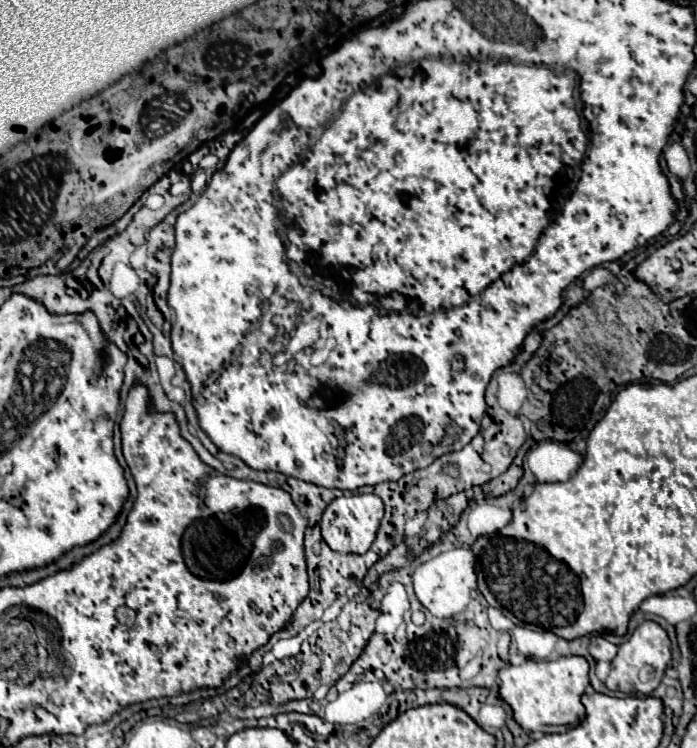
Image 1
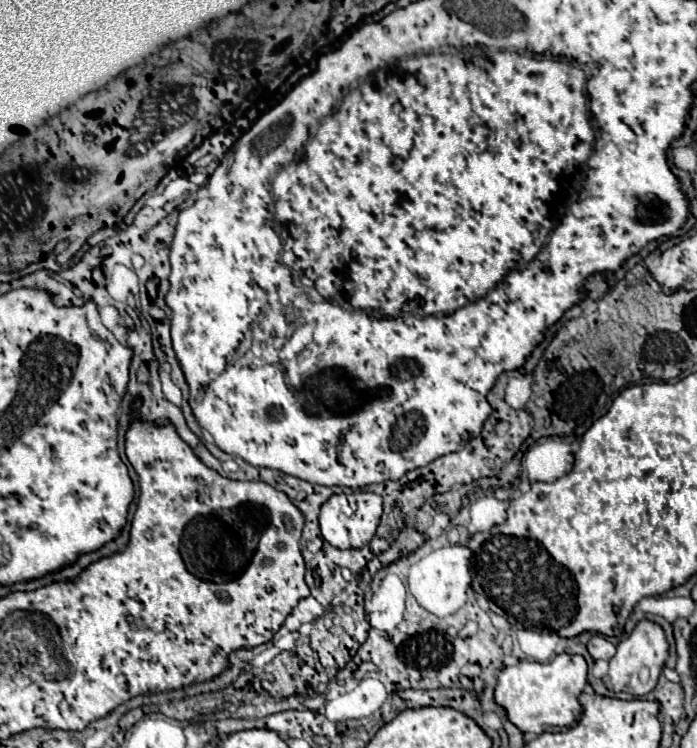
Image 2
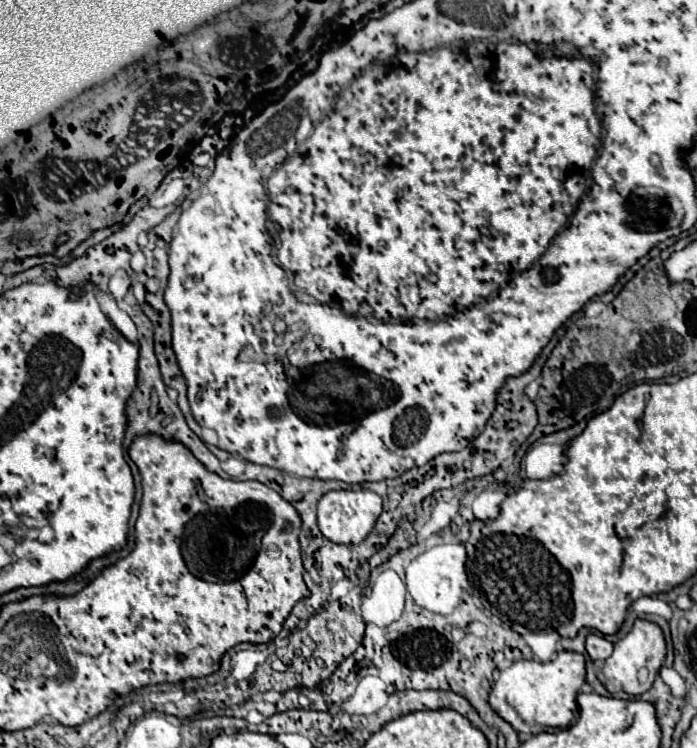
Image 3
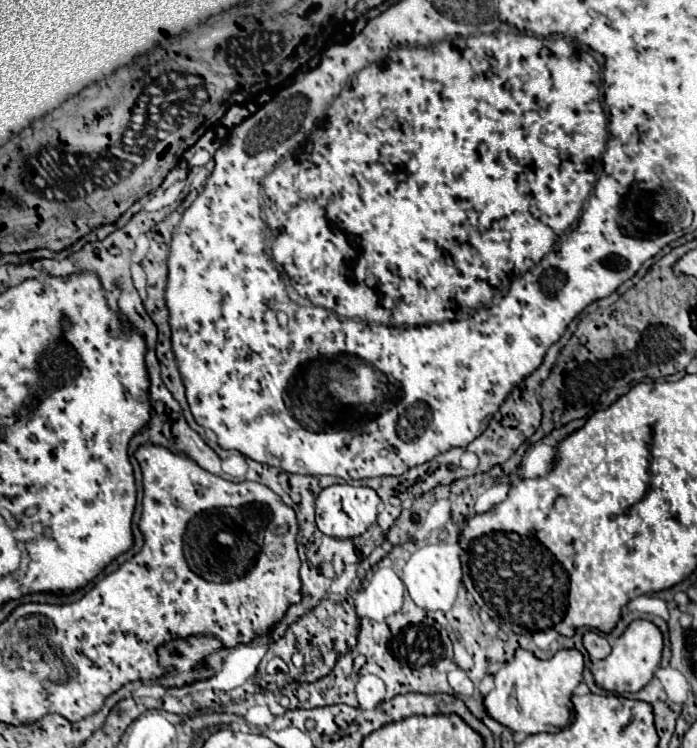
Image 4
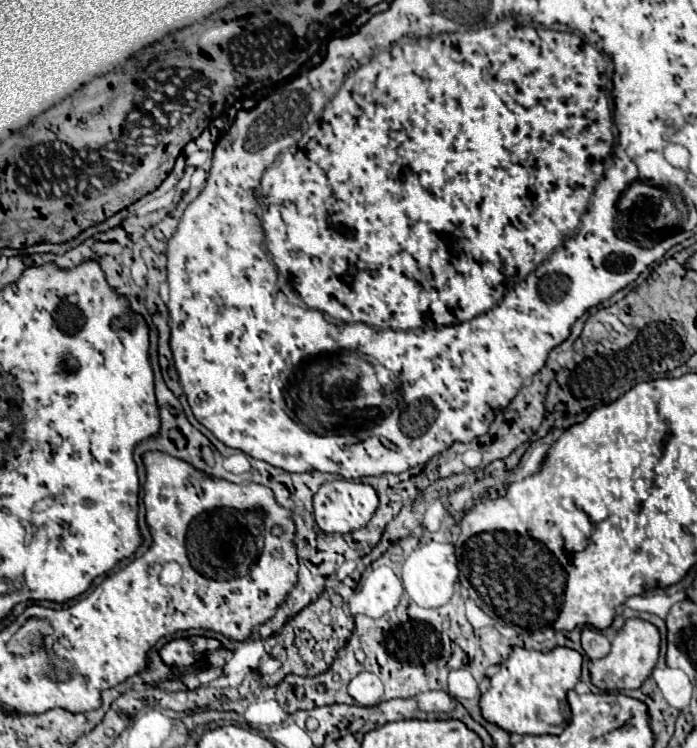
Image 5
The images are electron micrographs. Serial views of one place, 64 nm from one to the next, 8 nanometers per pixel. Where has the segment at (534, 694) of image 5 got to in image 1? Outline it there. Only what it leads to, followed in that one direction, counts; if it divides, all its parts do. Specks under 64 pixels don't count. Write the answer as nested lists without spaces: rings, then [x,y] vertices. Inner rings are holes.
[[[560,656],[552,662],[534,662],[526,660],[520,666],[504,666],[500,670],[500,700],[504,700],[512,712],[514,720],[526,730],[526,732],[546,732],[546,728],[554,726],[576,726],[584,720],[584,704],[580,702],[580,696],[584,694],[588,686],[588,662],[582,656]]]

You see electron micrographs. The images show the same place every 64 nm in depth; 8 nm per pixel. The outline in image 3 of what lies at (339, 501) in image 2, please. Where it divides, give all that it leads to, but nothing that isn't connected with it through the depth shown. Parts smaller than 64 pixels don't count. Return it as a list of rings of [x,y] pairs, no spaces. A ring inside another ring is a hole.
[[[330,490],[318,502],[318,528],[336,544],[358,544],[376,524],[382,512],[382,500],[372,490]]]

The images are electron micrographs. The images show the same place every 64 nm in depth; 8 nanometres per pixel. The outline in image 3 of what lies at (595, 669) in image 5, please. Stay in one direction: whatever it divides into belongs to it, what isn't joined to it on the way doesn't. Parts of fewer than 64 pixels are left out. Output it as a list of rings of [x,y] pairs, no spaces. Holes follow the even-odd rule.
[[[636,620],[632,630],[614,644],[612,656],[604,662],[602,670],[598,670],[596,676],[610,694],[626,692],[626,694],[638,696],[652,686],[658,670],[662,668],[664,658],[666,658],[666,642],[660,626],[648,620]]]

